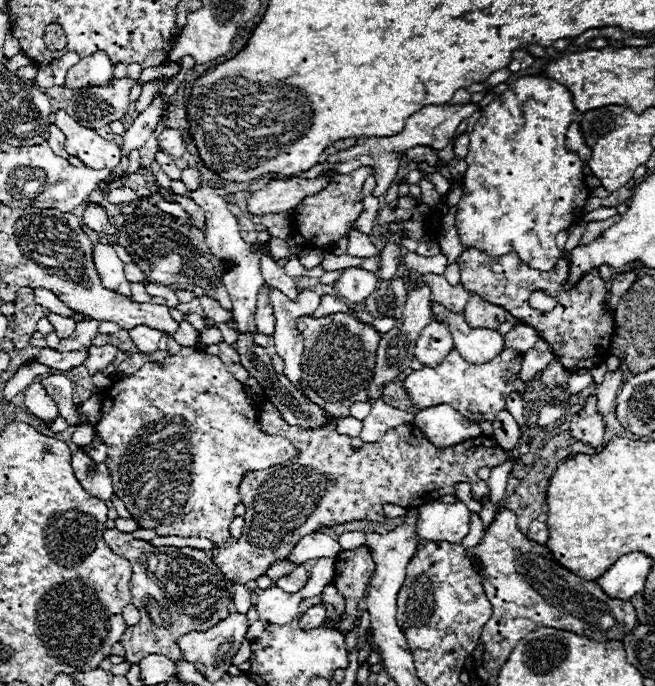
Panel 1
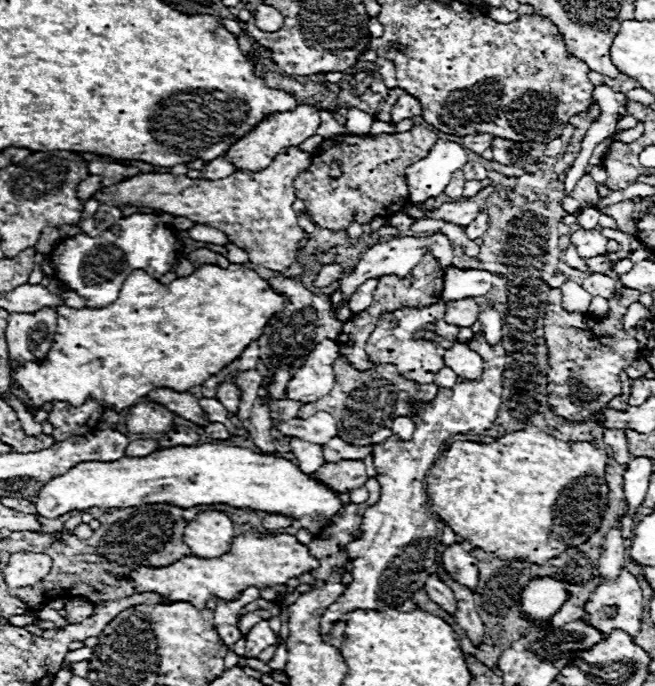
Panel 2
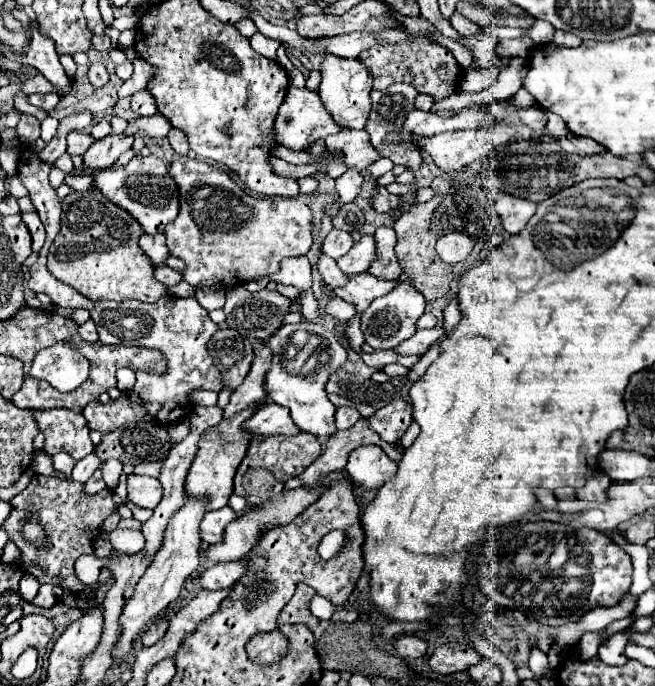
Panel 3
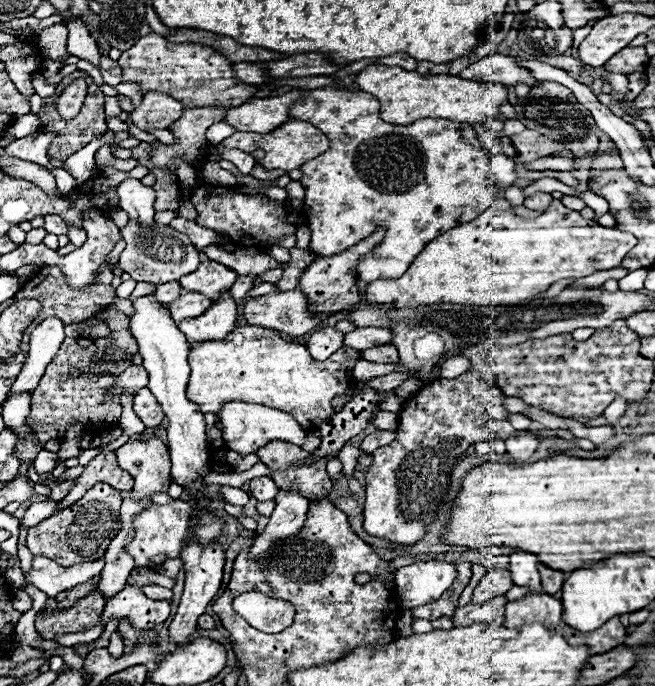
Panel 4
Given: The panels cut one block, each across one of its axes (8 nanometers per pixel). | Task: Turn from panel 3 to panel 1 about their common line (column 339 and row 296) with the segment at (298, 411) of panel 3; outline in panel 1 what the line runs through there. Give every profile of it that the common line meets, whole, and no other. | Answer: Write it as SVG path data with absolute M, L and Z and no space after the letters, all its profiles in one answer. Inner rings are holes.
M346 268L334 282L336 296L346 302L364 302L378 288L378 276L364 268Z

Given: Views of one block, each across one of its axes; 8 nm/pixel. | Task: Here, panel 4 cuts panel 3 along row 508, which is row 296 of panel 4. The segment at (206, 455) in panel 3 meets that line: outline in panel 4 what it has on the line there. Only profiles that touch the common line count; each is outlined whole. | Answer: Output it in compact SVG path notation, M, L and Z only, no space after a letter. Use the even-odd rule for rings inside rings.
M202 260L196 272L182 276L178 282L184 290L200 292L200 294L216 300L224 288L230 288L234 284L234 280L236 280L234 270L222 266L214 260Z

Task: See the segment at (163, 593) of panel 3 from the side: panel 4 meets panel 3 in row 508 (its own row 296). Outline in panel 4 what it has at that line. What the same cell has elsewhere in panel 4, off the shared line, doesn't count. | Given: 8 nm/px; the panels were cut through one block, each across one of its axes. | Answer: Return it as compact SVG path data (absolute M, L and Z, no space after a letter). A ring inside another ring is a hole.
M184 292L180 294L180 298L176 298L172 304L168 304L170 314L174 320L184 320L184 318L192 318L192 316L200 316L200 312L204 312L208 308L210 300L206 296L202 296L200 292Z

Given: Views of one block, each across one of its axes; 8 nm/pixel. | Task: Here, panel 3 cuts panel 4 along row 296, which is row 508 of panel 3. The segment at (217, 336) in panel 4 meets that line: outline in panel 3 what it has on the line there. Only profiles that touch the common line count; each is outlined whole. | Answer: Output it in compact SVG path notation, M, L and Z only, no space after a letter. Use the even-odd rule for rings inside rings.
M224 506L214 512L206 512L200 522L200 538L208 544L218 544L224 536L224 528L236 518L236 512L230 506Z

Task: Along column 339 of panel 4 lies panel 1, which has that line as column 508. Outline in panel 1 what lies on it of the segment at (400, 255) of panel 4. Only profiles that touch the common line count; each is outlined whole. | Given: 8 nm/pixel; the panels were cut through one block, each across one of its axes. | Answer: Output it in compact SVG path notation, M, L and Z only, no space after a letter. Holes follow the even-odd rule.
M542 76L518 78L504 94L482 108L482 118L476 122L474 132L470 132L464 194L456 214L456 228L464 246L472 246L490 256L516 252L524 264L536 270L552 270L556 266L562 258L562 250L556 246L556 234L566 230L584 212L590 196L580 158L564 146L568 126L574 118L576 108L570 90Z

